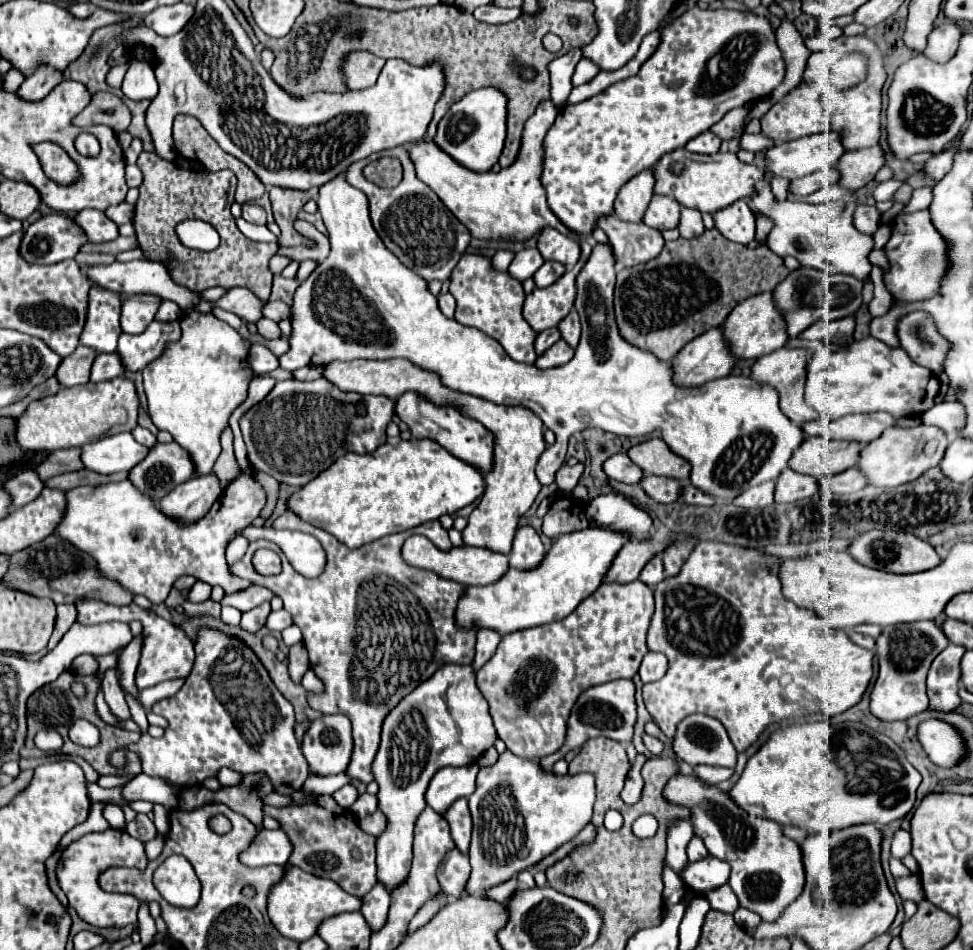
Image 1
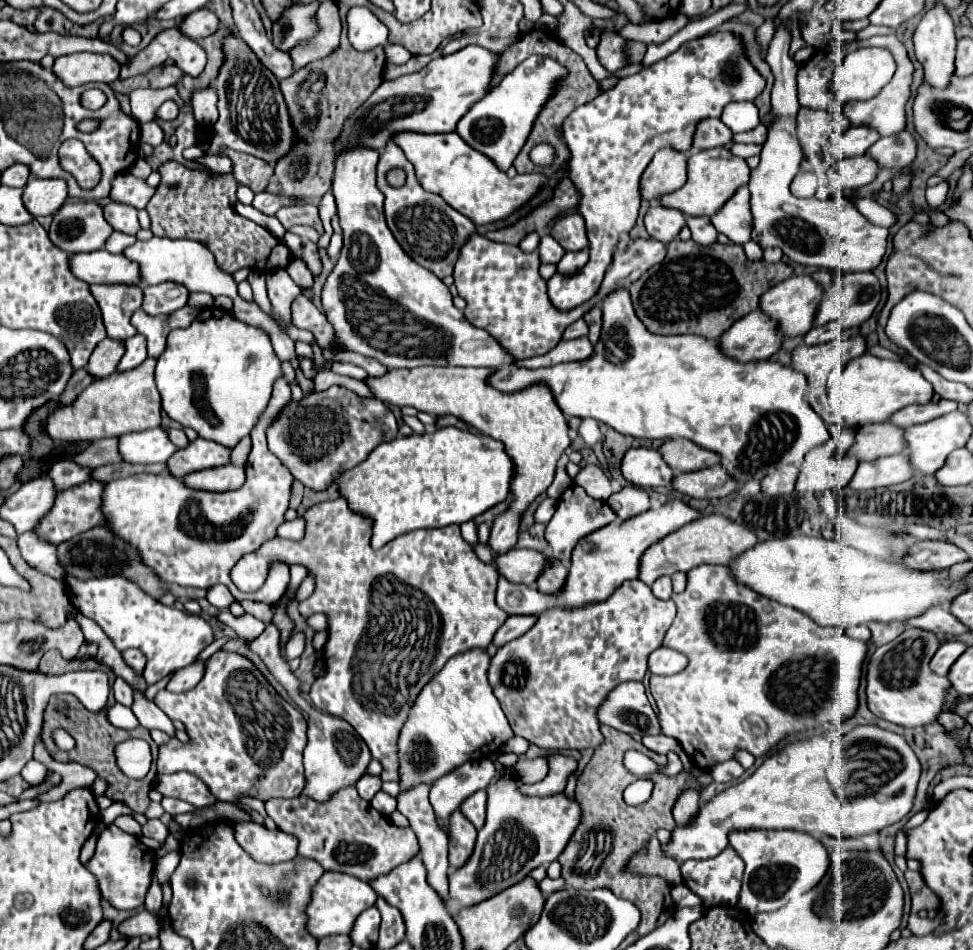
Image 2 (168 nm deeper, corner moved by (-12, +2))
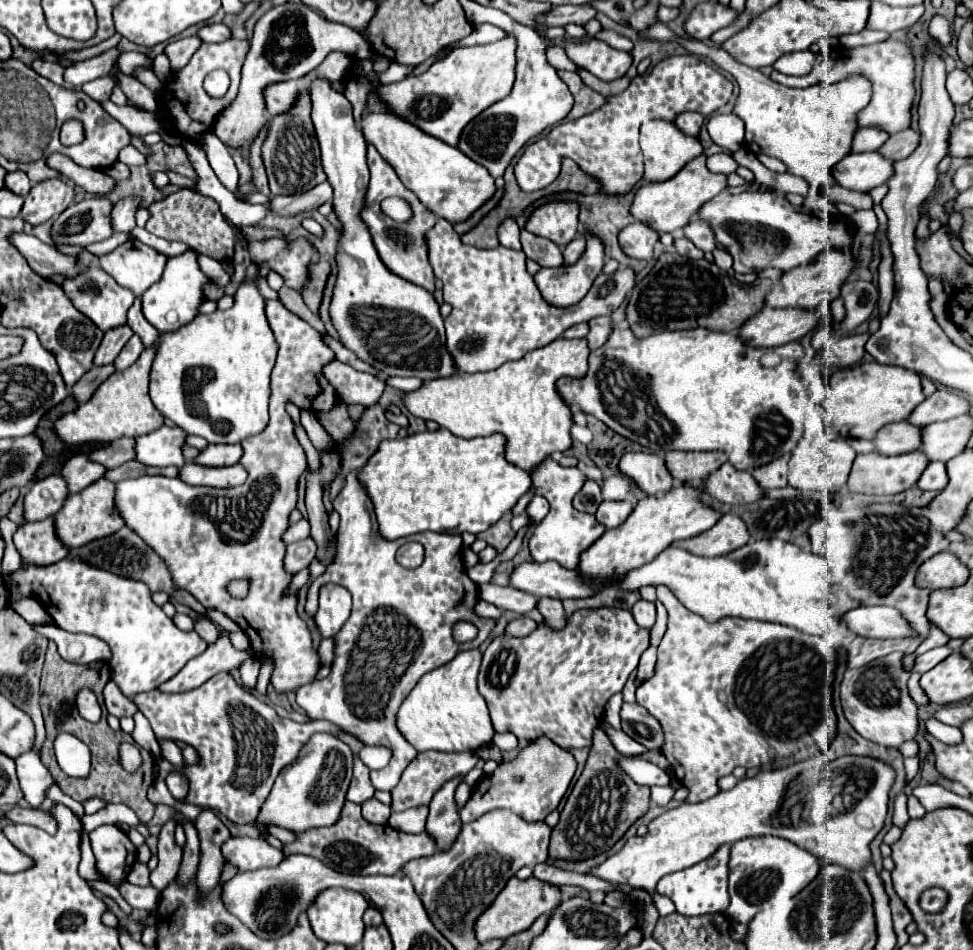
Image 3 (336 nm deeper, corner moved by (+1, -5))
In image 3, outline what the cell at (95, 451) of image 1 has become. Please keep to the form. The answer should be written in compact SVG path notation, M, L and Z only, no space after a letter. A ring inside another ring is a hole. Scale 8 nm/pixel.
M163 425L161 429L137 437L137 461L155 467L177 465L183 467L183 445L187 439L187 431L181 427Z

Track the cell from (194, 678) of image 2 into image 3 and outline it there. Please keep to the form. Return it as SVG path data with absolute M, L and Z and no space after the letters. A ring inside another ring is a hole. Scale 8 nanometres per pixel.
M223 629L217 637L217 641L211 643L205 653L191 659L173 679L163 683L163 687L159 687L159 689L165 693L183 693L183 691L197 689L221 671L239 669L245 659L249 659L249 653L237 651L231 645L229 631Z

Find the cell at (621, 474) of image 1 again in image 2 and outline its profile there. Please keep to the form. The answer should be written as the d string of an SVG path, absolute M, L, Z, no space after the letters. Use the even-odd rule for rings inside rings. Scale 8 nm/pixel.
M630 448L620 466L624 478L642 488L670 486L672 470L662 460L660 452L652 448Z

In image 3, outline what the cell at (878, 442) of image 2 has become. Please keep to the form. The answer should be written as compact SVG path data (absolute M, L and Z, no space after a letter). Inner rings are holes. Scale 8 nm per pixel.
M891 423L879 431L875 437L877 451L881 455L899 455L899 453L911 453L921 447L921 431L923 427L911 425L911 423Z

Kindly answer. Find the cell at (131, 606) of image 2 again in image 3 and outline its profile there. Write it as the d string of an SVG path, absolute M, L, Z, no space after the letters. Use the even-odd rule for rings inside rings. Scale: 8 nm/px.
M65 557L47 567L21 563L21 567L11 575L9 587L11 587L13 595L39 599L41 605L45 607L45 611L51 615L53 623L57 627L61 627L63 631L87 633L87 635L95 635L95 637L103 639L113 651L113 665L111 665L113 681L121 687L121 691L127 697L157 689L159 685L163 685L165 681L175 677L189 659L201 655L207 649L207 643L195 631L185 633L175 627L175 623L163 613L162 608L153 603L151 591L145 583L125 579L121 575L93 567L87 561L83 561L81 557Z

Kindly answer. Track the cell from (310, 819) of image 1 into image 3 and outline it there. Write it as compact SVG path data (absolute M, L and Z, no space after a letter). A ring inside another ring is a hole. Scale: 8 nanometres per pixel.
M351 801L345 803L343 815L339 817L339 823L335 823L335 827L297 833L297 841L285 845L285 855L311 855L321 859L331 869L351 875L395 875L399 873L399 867L403 867L403 863L433 855L435 851L435 839L427 831L411 835L403 831L393 831L393 827L389 825L371 825L361 817L361 805Z

